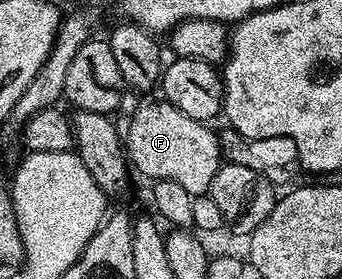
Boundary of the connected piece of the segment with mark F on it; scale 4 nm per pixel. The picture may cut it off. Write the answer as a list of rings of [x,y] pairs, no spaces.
[[[140,103],[126,121],[125,151],[134,171],[136,168],[141,175],[148,176],[151,182],[177,182],[193,197],[210,193],[213,178],[225,160],[218,135],[214,131],[211,133],[204,121],[189,118],[189,114],[181,114],[181,110],[172,104],[158,103]]]

